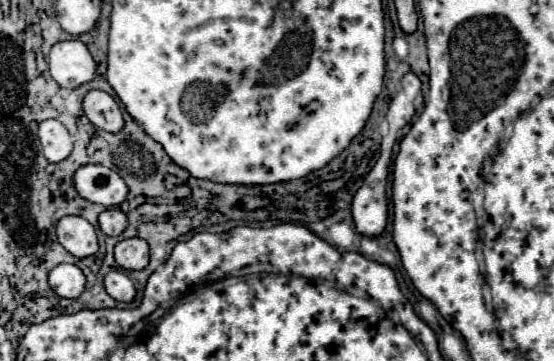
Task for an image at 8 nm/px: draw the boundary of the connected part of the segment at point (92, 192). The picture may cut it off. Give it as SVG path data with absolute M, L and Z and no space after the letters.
M81 165L73 175L73 187L79 195L91 203L105 207L119 205L127 197L125 181L111 169L103 165Z

